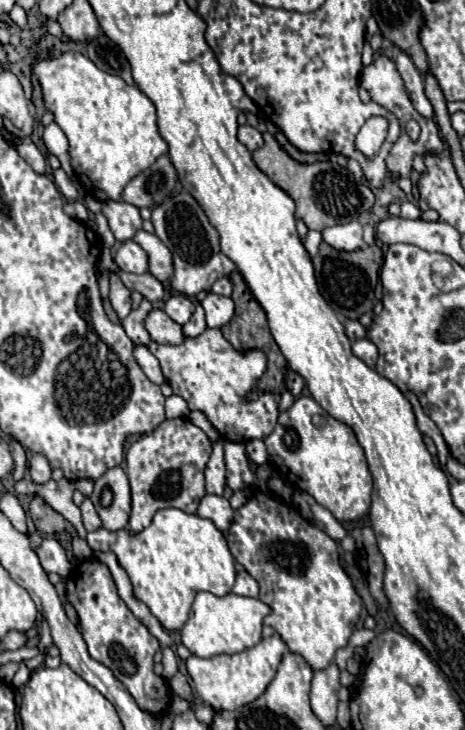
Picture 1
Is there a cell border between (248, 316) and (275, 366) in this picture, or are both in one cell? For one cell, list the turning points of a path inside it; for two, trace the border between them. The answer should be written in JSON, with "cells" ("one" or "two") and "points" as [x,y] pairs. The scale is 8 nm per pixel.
{"cells":"one","points":[[263,341]]}

